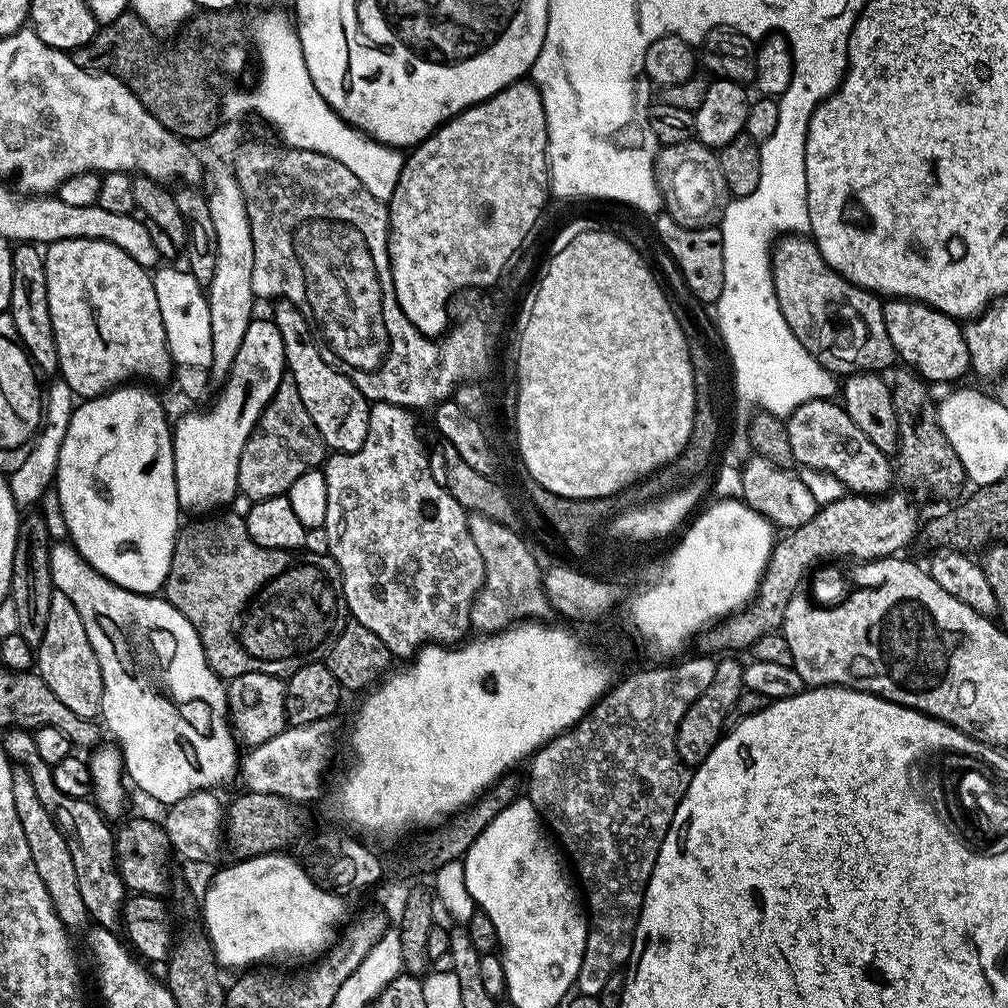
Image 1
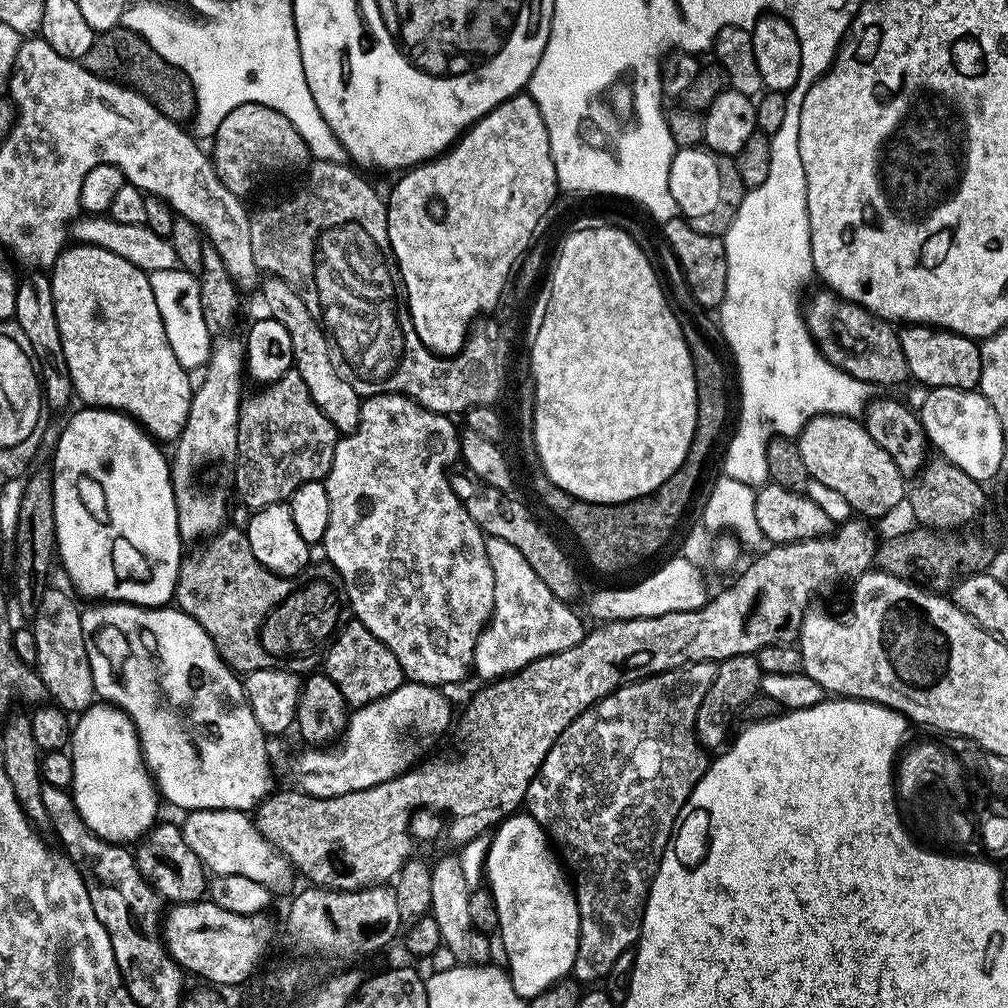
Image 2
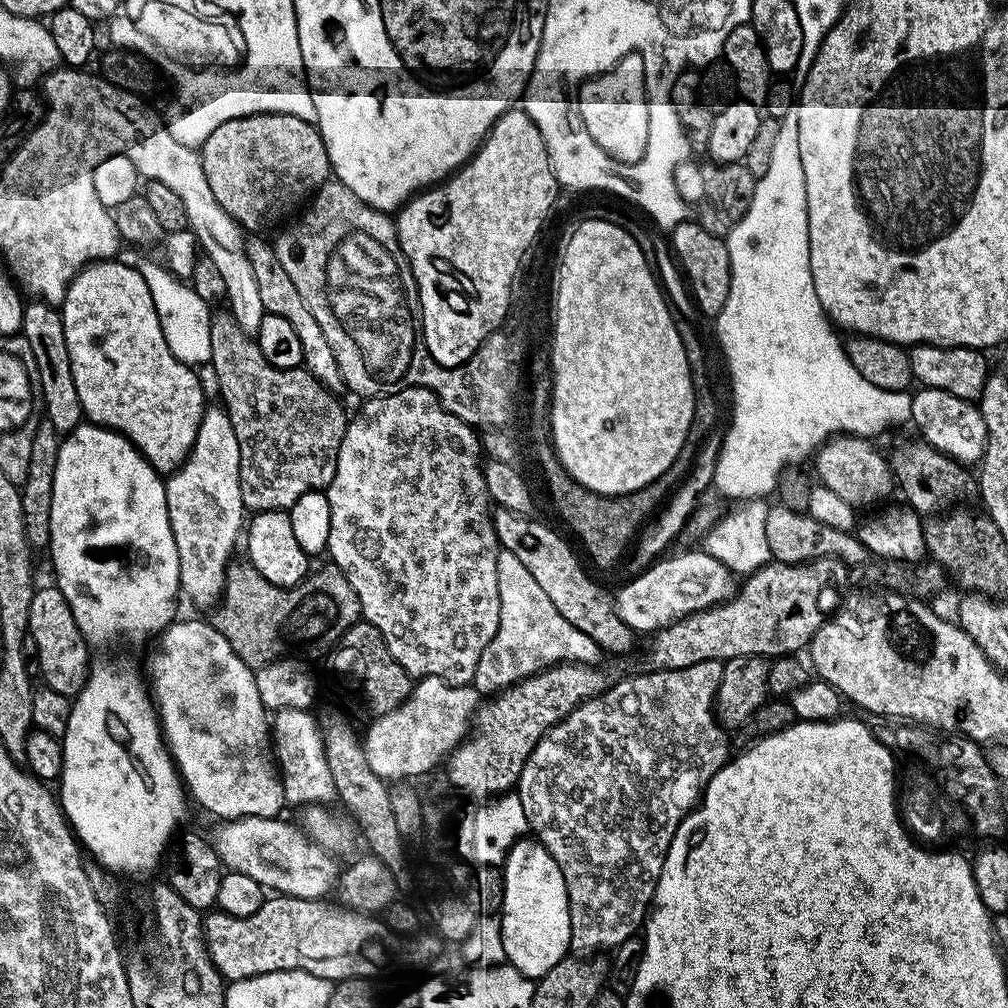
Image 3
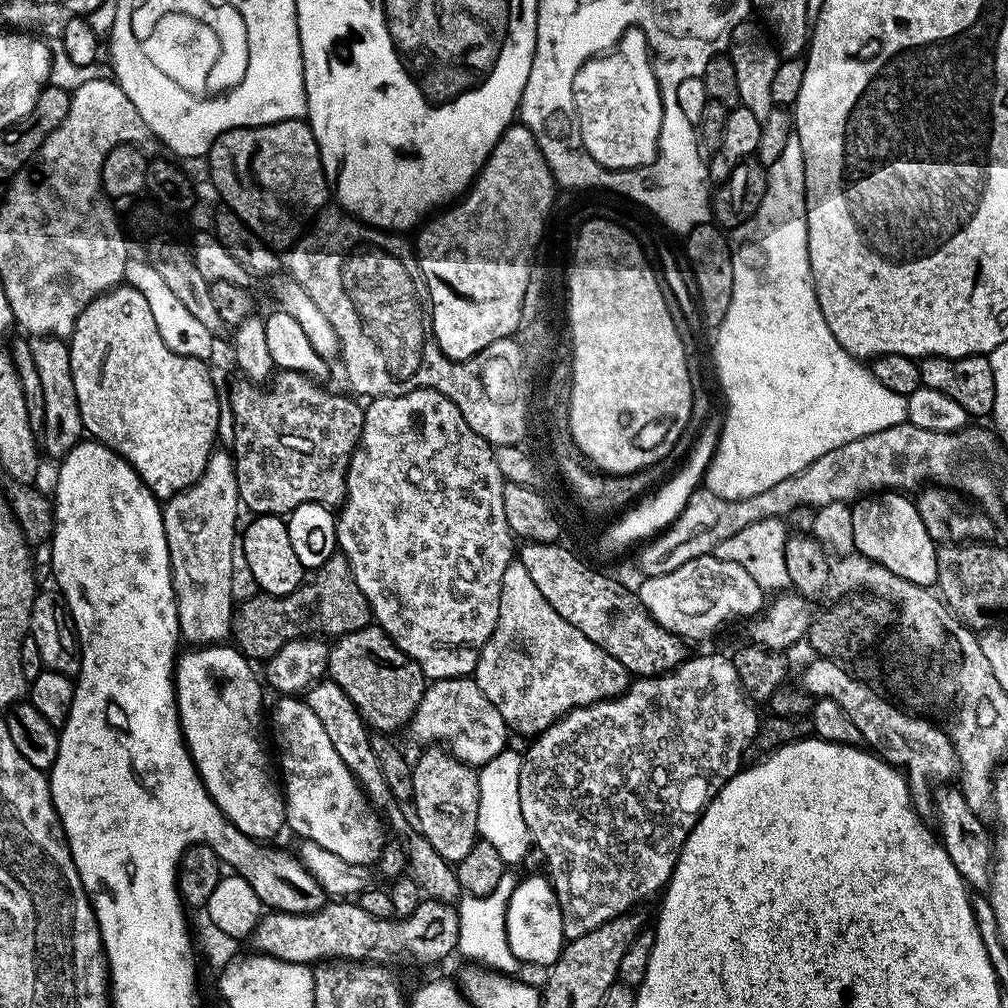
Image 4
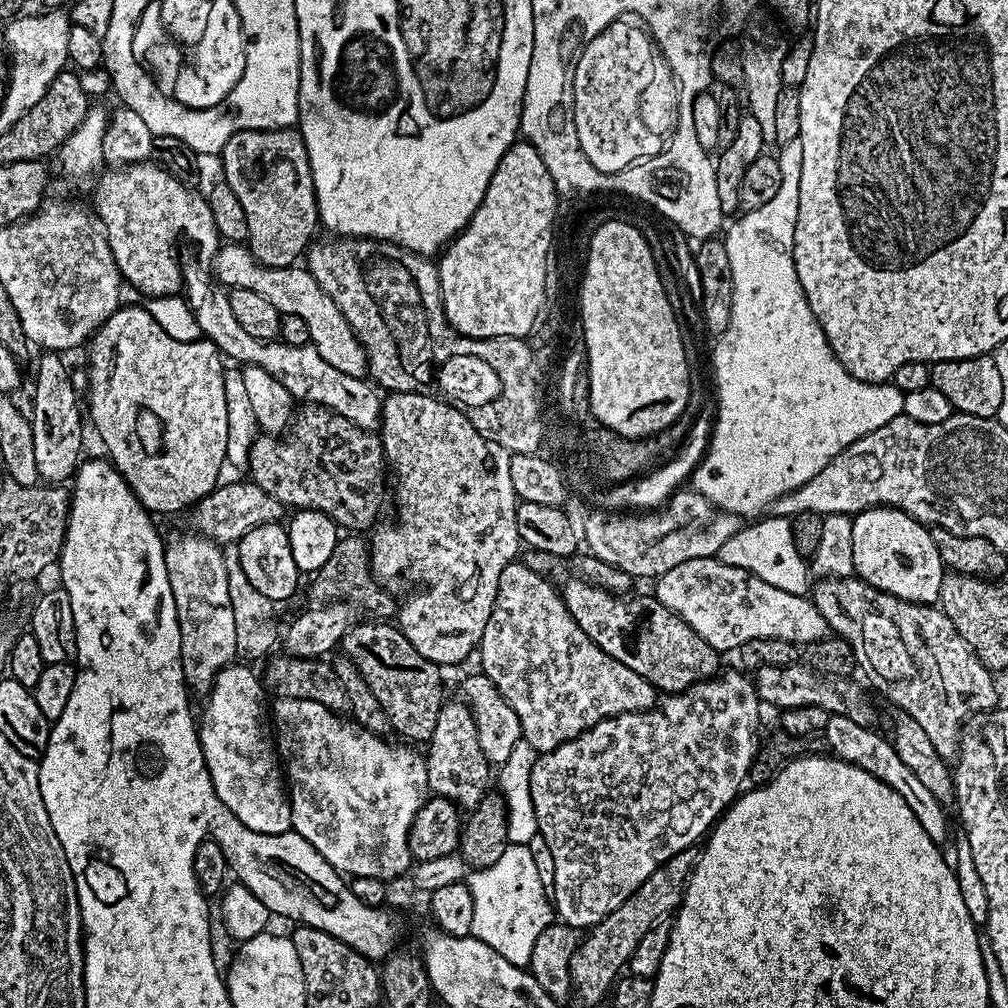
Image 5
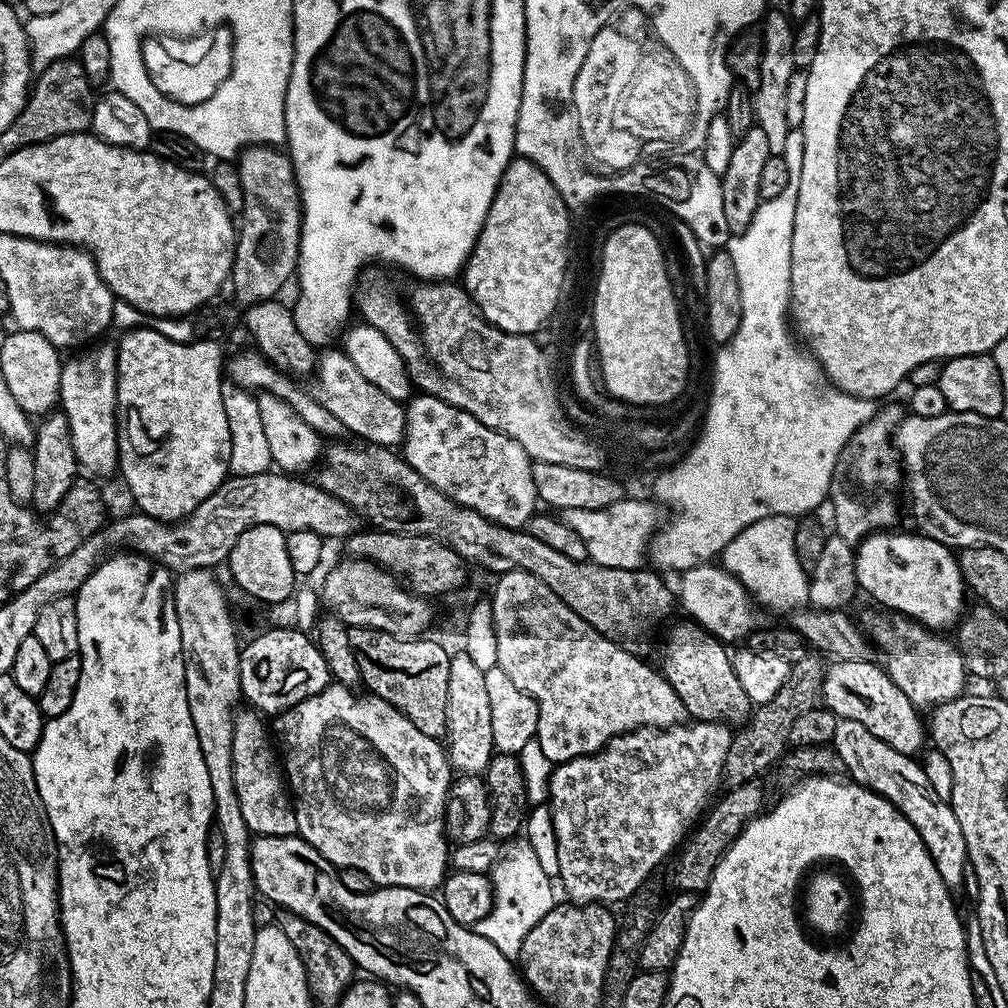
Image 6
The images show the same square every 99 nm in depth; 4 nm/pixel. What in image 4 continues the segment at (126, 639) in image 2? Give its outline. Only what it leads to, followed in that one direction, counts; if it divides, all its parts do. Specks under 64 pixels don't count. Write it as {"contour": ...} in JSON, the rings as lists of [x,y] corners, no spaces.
{"contour":[[[221,642],[211,646],[196,646],[192,652],[181,651],[176,661],[176,670],[174,679],[176,681],[176,709],[180,715],[180,728],[184,732],[184,740],[188,743],[188,753],[191,754],[192,760],[196,763],[196,773],[202,778],[202,782],[206,786],[208,795],[214,798],[214,802],[224,812],[224,820],[234,822],[234,826],[238,826],[238,830],[242,830],[242,834],[246,834],[251,839],[257,842],[271,841],[271,836],[276,836],[280,832],[280,827],[283,829],[286,824],[284,815],[284,793],[281,785],[278,783],[277,773],[274,771],[274,760],[264,753],[264,740],[260,737],[260,707],[264,704],[264,696],[260,693],[260,684],[262,688],[262,680],[256,672],[253,665],[250,663],[247,656],[235,646],[229,646],[227,643]]]}

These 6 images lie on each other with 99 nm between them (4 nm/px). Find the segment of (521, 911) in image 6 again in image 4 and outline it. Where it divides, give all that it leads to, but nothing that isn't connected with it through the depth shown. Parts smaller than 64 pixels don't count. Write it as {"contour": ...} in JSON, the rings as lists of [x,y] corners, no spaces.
{"contour":[[[510,870],[505,871],[501,881],[498,882],[498,886],[496,886],[494,891],[488,895],[463,895],[459,900],[457,907],[457,912],[459,914],[459,946],[457,951],[459,952],[459,955],[462,954],[464,957],[470,959],[467,961],[470,961],[471,963],[485,966],[493,971],[498,971],[502,974],[511,976],[515,975],[517,973],[515,971],[520,967],[520,961],[514,953],[509,950],[509,940],[506,938],[505,928],[506,910],[509,906],[509,898],[518,883],[517,876],[515,877],[512,872],[513,871]]]}

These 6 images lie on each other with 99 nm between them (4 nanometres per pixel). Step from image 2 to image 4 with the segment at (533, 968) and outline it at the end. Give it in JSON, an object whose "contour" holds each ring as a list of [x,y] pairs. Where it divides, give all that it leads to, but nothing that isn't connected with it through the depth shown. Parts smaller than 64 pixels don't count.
{"contour":[[[547,875],[528,876],[517,883],[509,898],[505,928],[509,950],[520,962],[525,965],[526,963],[544,964],[543,966],[556,963],[560,951],[564,949],[566,937],[560,903],[556,897],[556,891],[552,889],[551,879]]]}

